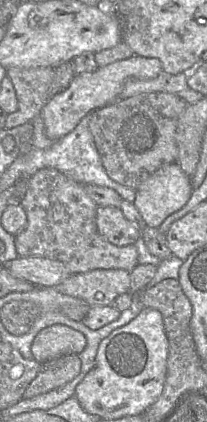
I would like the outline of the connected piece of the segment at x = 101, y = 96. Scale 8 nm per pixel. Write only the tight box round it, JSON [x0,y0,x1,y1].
[42,54,162,141]

